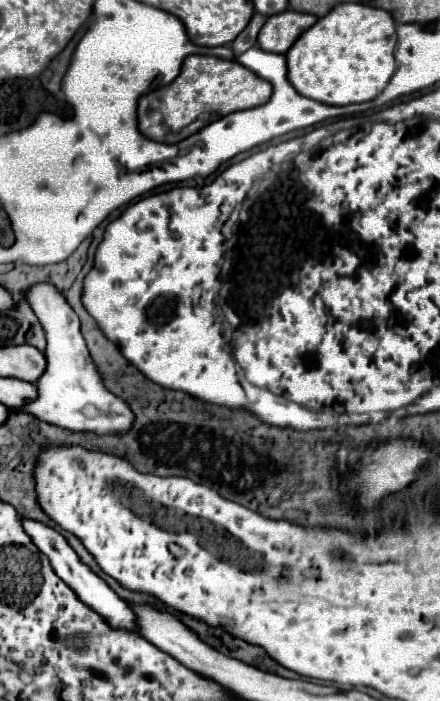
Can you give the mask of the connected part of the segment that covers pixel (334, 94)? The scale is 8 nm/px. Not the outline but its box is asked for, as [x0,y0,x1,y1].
[286,4,396,104]

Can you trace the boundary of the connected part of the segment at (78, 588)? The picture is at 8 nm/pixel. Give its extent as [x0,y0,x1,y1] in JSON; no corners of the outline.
[20,516,136,630]

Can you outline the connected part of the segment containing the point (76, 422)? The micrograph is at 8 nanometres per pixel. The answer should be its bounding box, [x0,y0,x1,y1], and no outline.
[20,282,134,436]

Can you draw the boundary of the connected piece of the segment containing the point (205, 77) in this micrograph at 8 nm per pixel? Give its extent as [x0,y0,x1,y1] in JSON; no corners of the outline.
[138,54,270,144]

